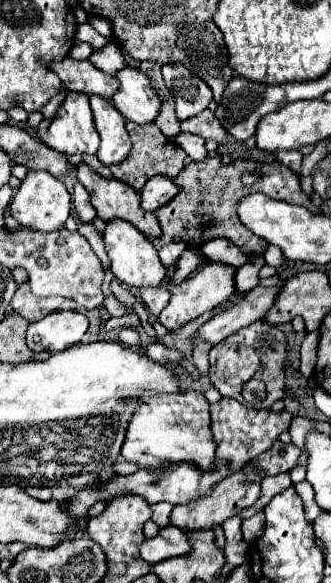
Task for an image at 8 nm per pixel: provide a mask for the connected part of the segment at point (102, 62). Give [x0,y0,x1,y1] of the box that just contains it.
[90,41,124,75]

